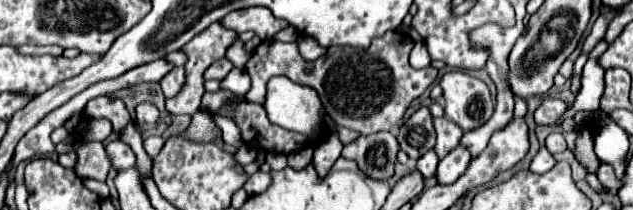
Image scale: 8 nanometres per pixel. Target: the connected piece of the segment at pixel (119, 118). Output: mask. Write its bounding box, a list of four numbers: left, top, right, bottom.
[83,96,131,132]

